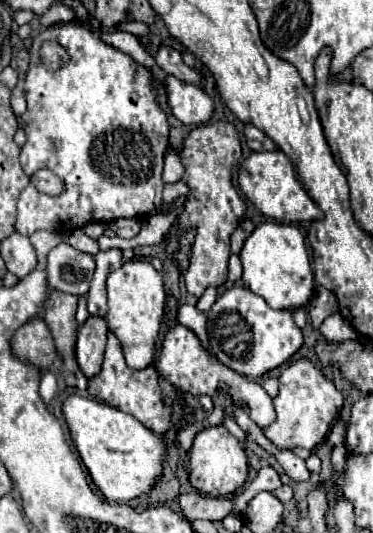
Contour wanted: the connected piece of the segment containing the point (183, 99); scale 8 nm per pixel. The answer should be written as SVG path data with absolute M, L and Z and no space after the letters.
M166 75L164 87L170 111L178 121L186 125L202 125L210 121L214 105L212 99L200 87L184 83L174 75Z

